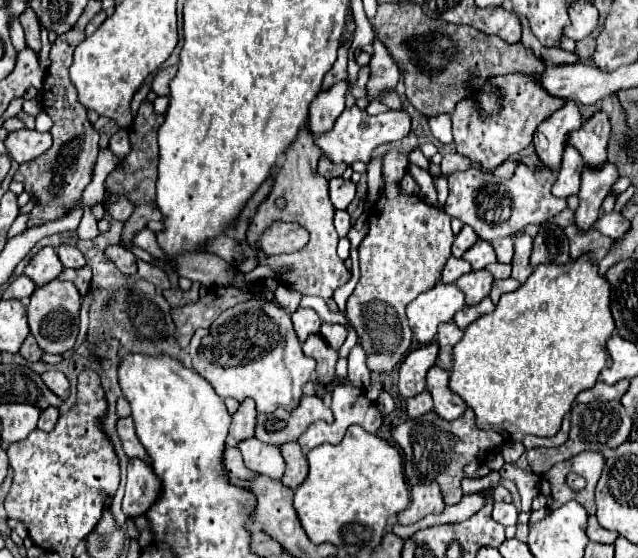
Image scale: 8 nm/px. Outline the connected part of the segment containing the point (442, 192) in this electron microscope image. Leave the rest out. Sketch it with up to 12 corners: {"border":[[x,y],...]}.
{"border":[[432,177],[438,203],[444,205],[449,194],[447,177]]}

